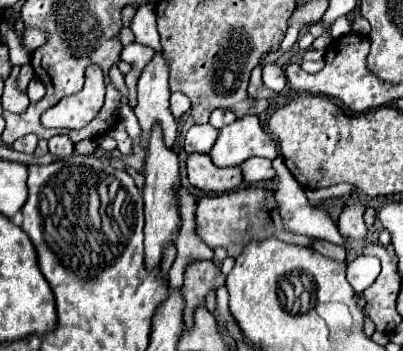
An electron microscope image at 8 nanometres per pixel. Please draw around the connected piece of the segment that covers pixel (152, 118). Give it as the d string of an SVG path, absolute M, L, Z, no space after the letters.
M156 51L152 61L142 69L138 79L138 105L136 117L142 125L142 145L148 145L148 135L152 125L158 121L164 129L164 139L172 147L176 139L176 121L168 107L168 61L162 51Z

